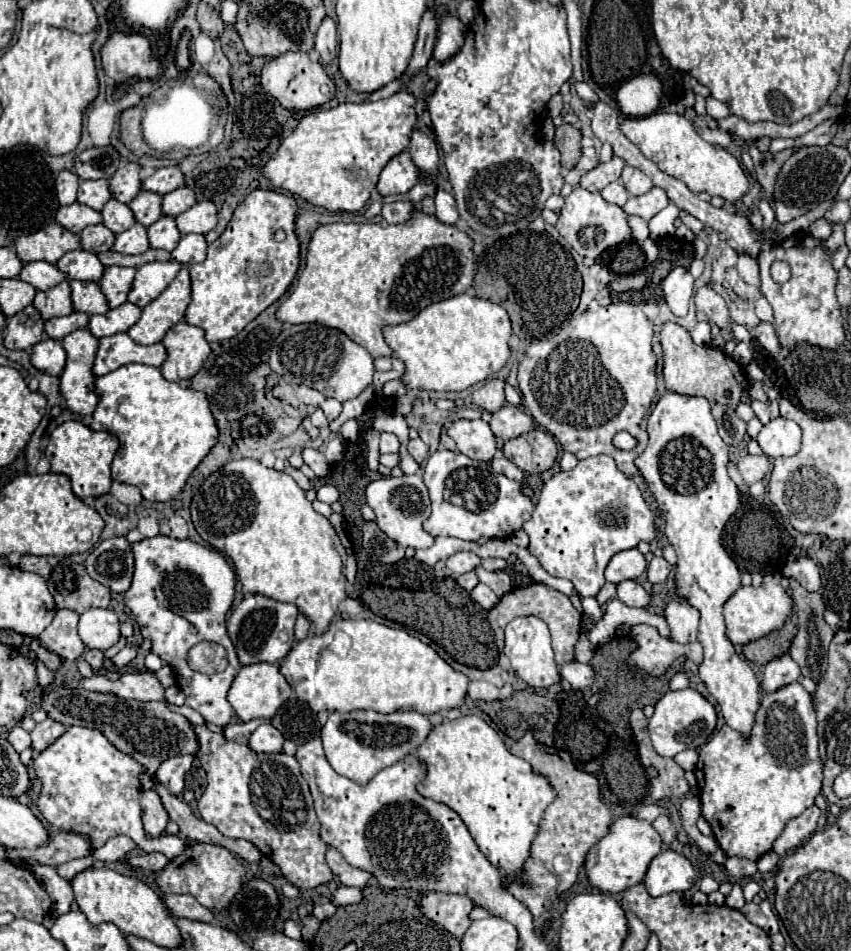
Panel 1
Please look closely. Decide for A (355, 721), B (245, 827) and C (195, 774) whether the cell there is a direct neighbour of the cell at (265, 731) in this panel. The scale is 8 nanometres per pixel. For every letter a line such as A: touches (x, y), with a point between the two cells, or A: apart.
A: apart
B: touches (262, 752)
C: apart

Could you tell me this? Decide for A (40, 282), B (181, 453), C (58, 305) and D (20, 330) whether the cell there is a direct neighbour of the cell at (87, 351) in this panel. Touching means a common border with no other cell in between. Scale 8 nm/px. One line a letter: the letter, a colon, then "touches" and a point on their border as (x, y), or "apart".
A: apart
B: touches (98, 395)
C: apart
D: apart

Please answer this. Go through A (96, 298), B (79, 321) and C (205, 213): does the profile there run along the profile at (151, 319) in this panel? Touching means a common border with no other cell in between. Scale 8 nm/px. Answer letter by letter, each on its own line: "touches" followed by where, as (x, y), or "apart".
A: apart
B: apart
C: apart

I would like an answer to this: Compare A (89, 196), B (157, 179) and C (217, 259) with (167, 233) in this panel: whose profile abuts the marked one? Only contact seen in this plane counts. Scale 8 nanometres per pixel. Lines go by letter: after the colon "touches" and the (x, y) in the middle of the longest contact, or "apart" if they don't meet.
A: apart
B: apart
C: apart

